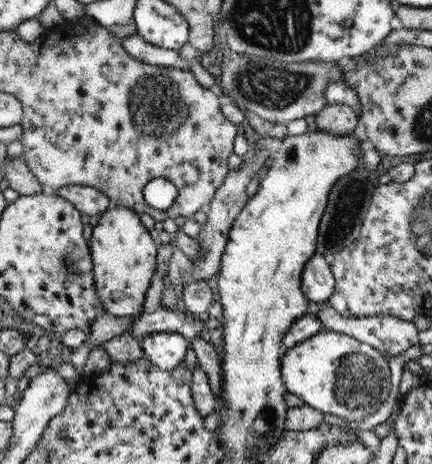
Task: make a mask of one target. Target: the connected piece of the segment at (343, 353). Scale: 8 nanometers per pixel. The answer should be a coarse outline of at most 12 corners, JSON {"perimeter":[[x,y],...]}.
{"perimeter":[[343,332],[286,348],[287,392],[354,424],[398,383],[397,362]]}

